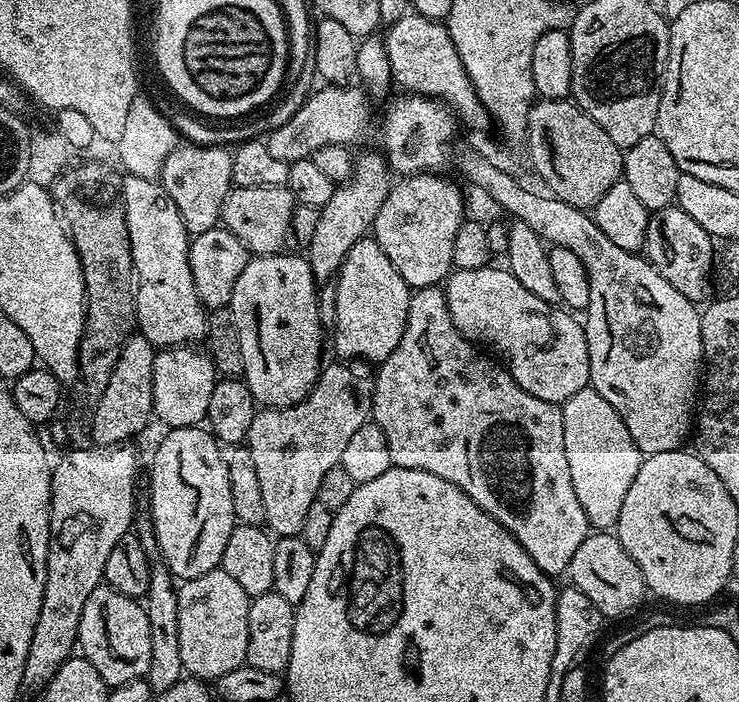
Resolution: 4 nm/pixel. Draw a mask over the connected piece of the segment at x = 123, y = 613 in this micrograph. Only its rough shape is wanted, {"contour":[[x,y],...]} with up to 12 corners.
{"contour":[[137,597],[86,598],[79,655],[115,686],[147,677],[150,618]]}

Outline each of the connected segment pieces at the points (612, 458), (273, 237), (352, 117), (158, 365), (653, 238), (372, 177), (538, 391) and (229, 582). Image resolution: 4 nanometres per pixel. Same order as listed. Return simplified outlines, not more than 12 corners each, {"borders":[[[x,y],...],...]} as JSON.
{"borders":[[[568,436],[570,482],[593,529],[615,529],[642,453]],[[287,186],[233,187],[222,224],[253,257],[285,251]],[[317,87],[267,134],[274,158],[352,146],[368,120],[359,87]],[[192,346],[157,351],[152,410],[169,429],[203,421],[218,379]],[[671,204],[649,217],[648,262],[687,300],[711,297],[713,237]],[[381,153],[358,156],[320,210],[306,258],[317,283],[375,225],[392,185]],[[456,268],[466,339],[557,406],[590,384],[581,321],[511,271]],[[219,567],[179,585],[189,677],[246,661],[250,598]]]}

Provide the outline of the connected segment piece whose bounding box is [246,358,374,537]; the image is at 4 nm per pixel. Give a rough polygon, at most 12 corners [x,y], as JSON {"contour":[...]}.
{"contour":[[323,365],[302,402],[257,411],[246,447],[266,524],[300,533],[372,414],[373,369]]}

